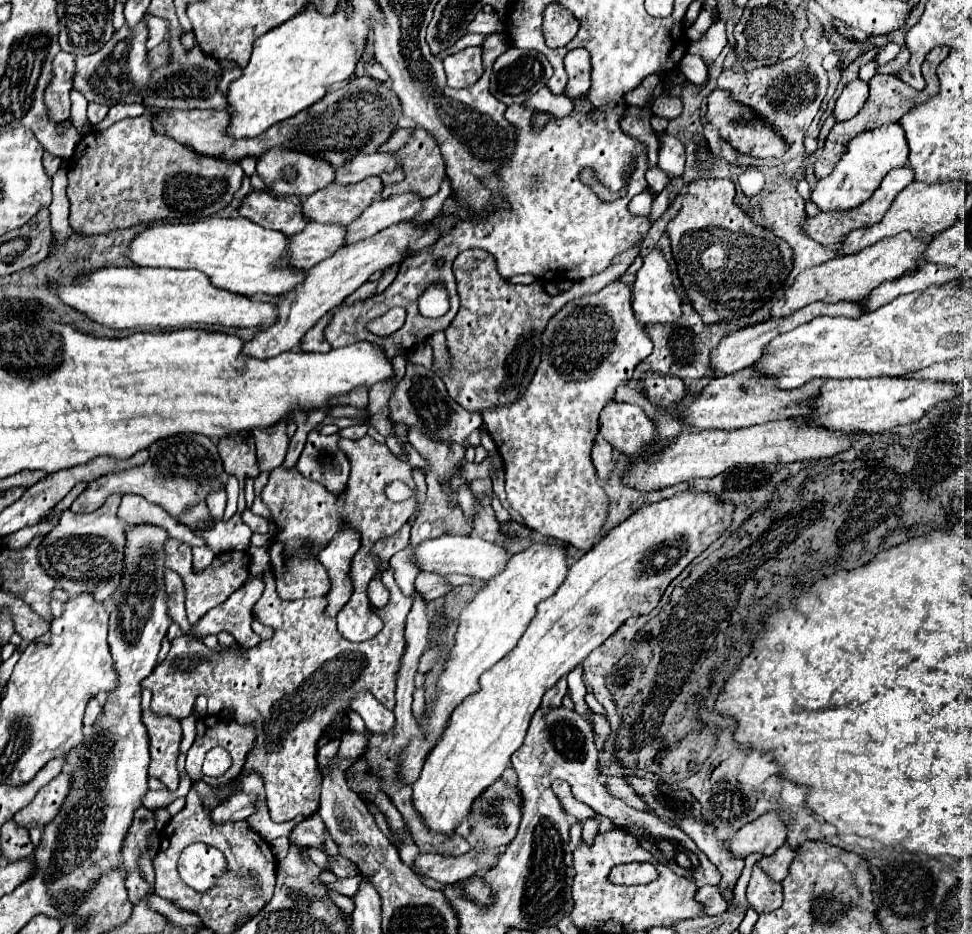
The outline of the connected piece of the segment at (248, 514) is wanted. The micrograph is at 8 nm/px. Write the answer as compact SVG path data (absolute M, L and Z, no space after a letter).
M249 509L242 514L242 519L254 533L266 534L269 532L269 523L263 517L254 515Z

